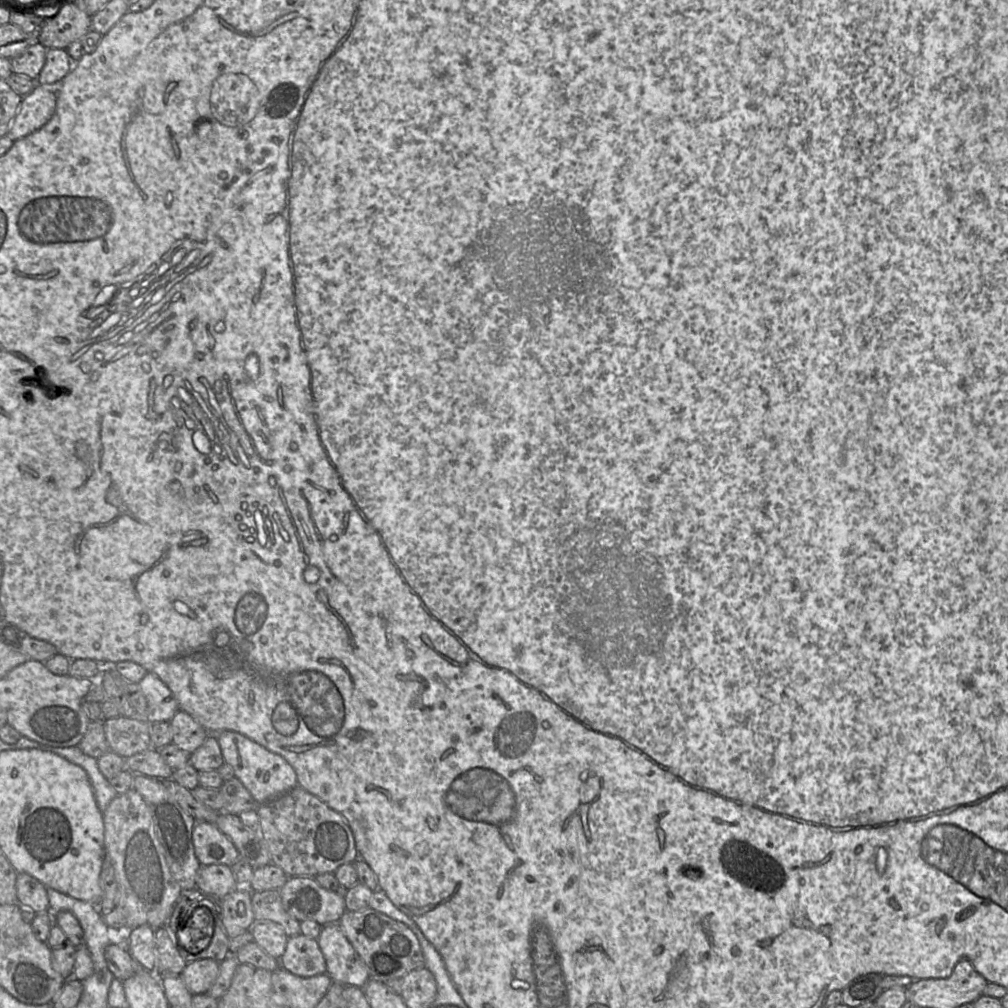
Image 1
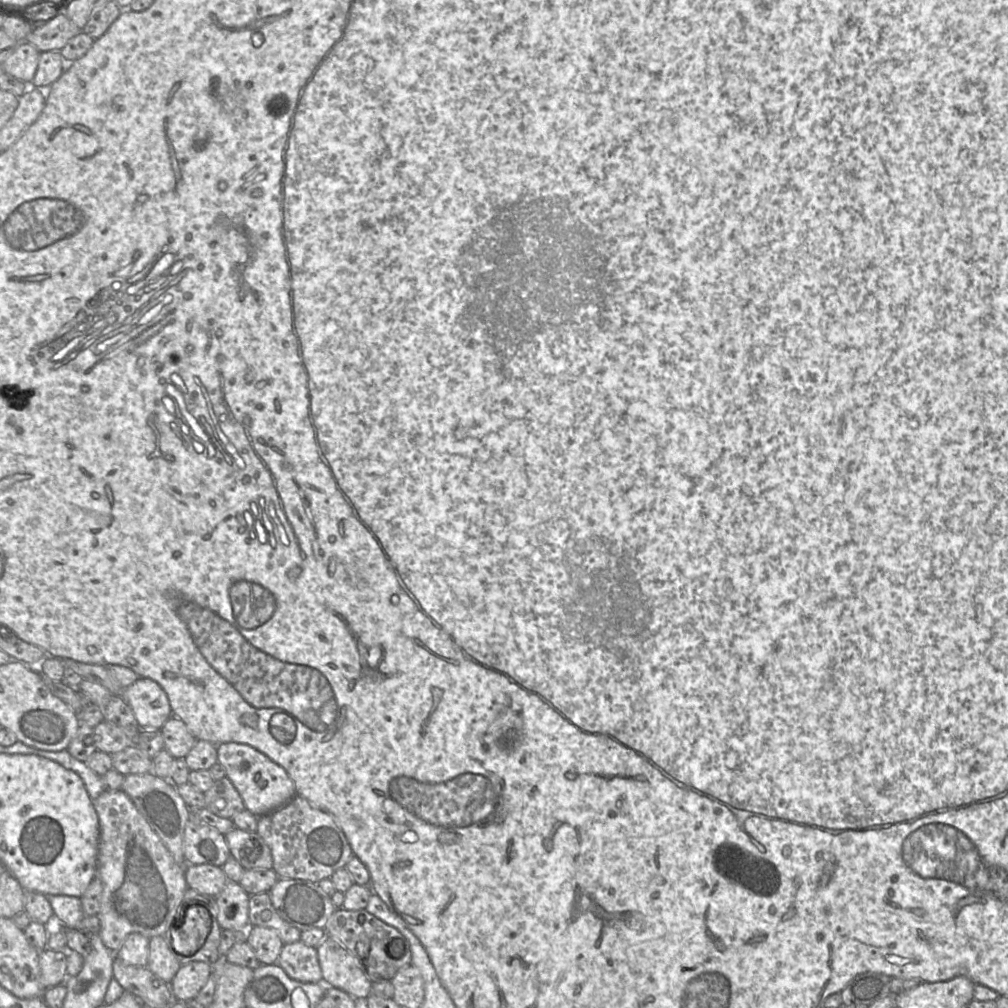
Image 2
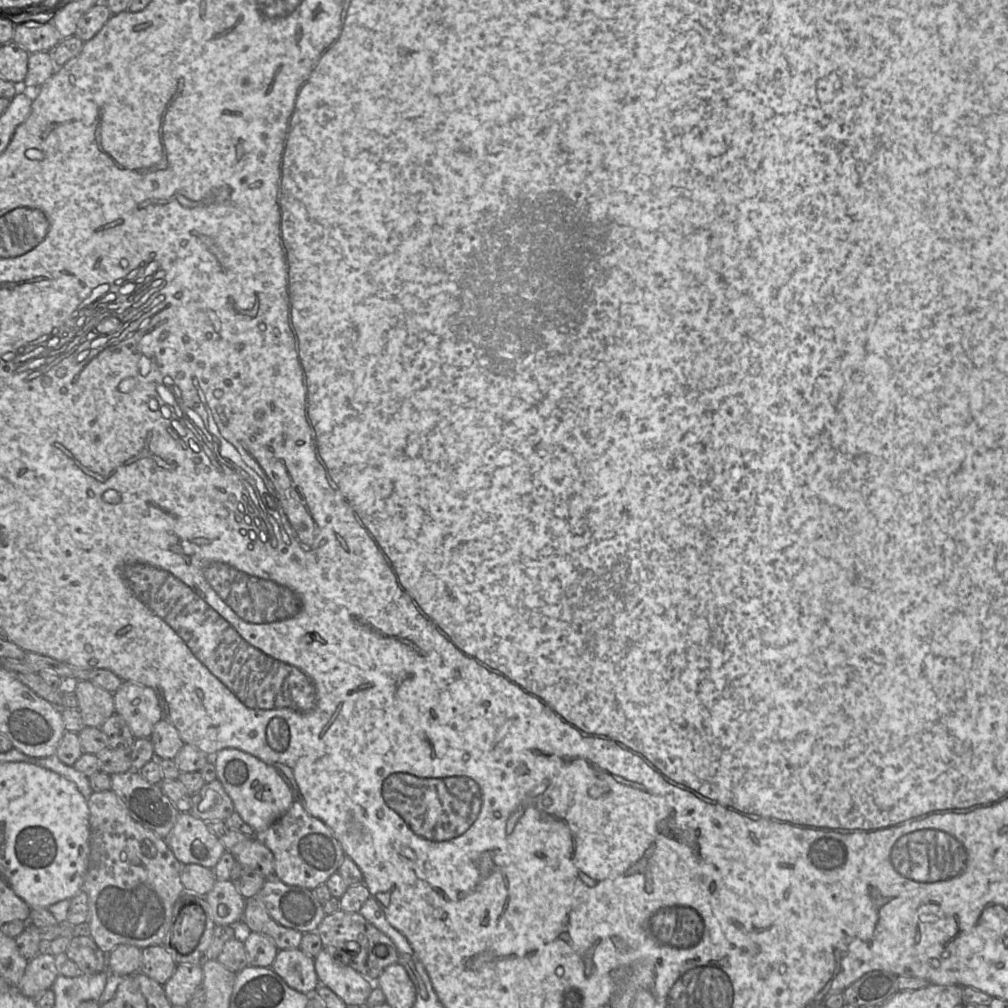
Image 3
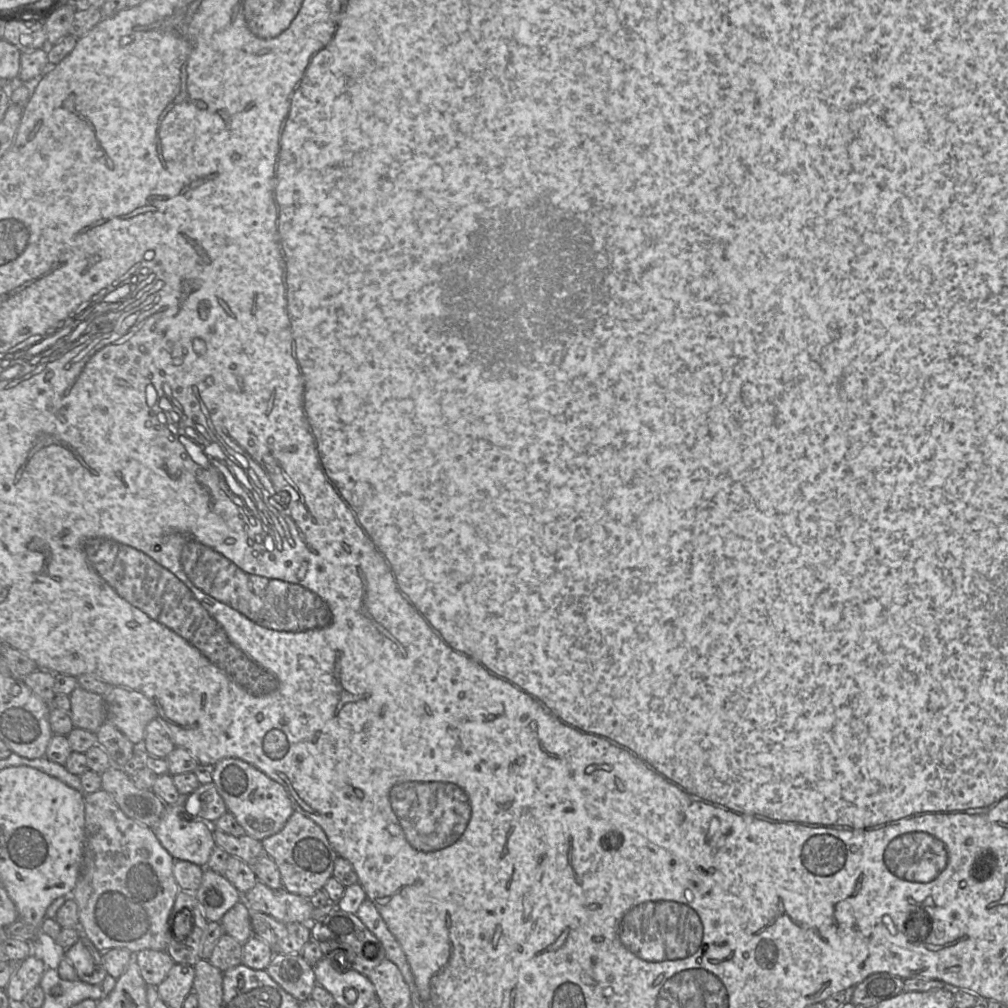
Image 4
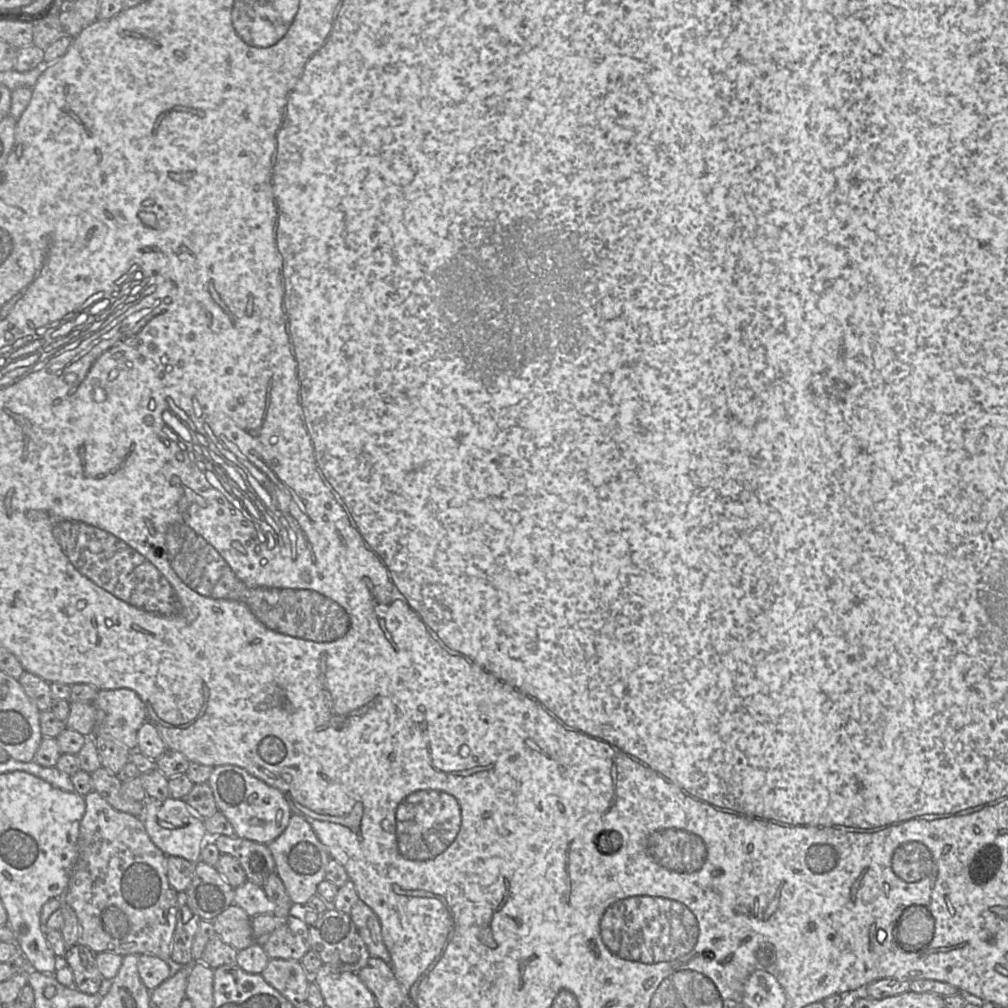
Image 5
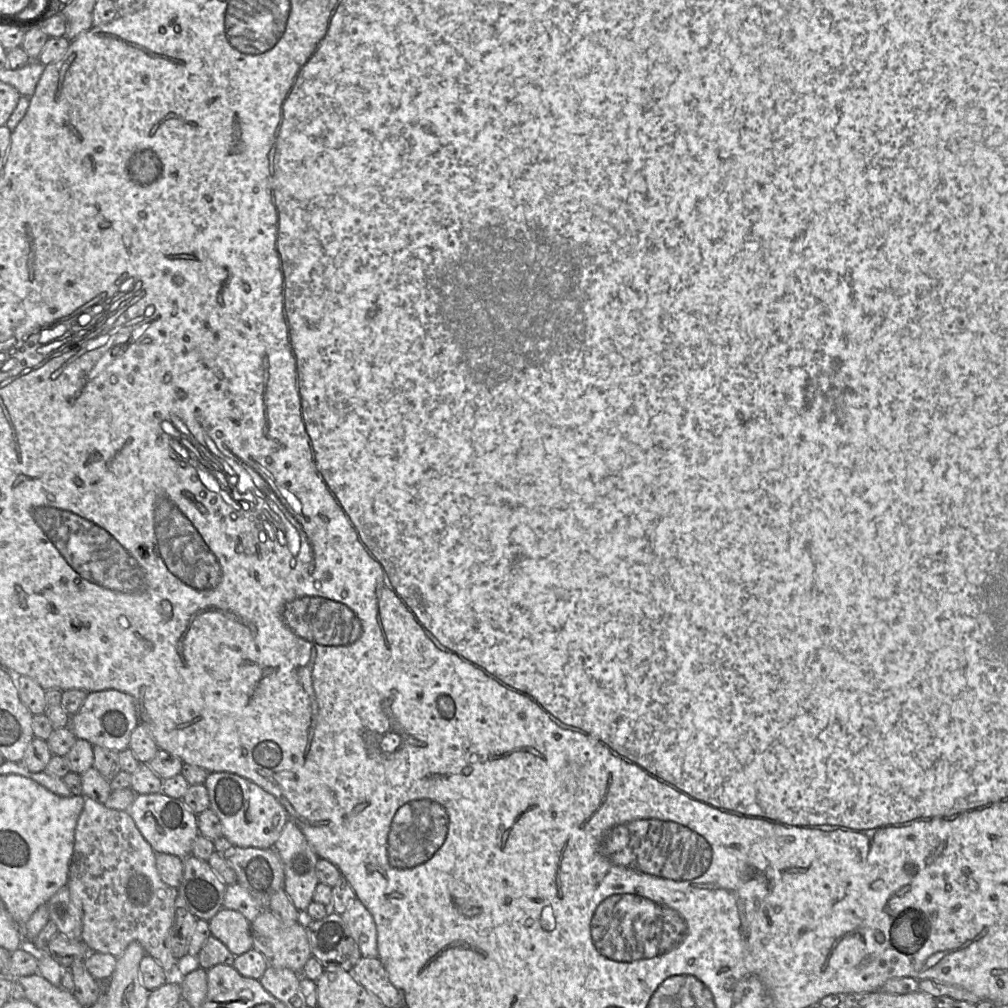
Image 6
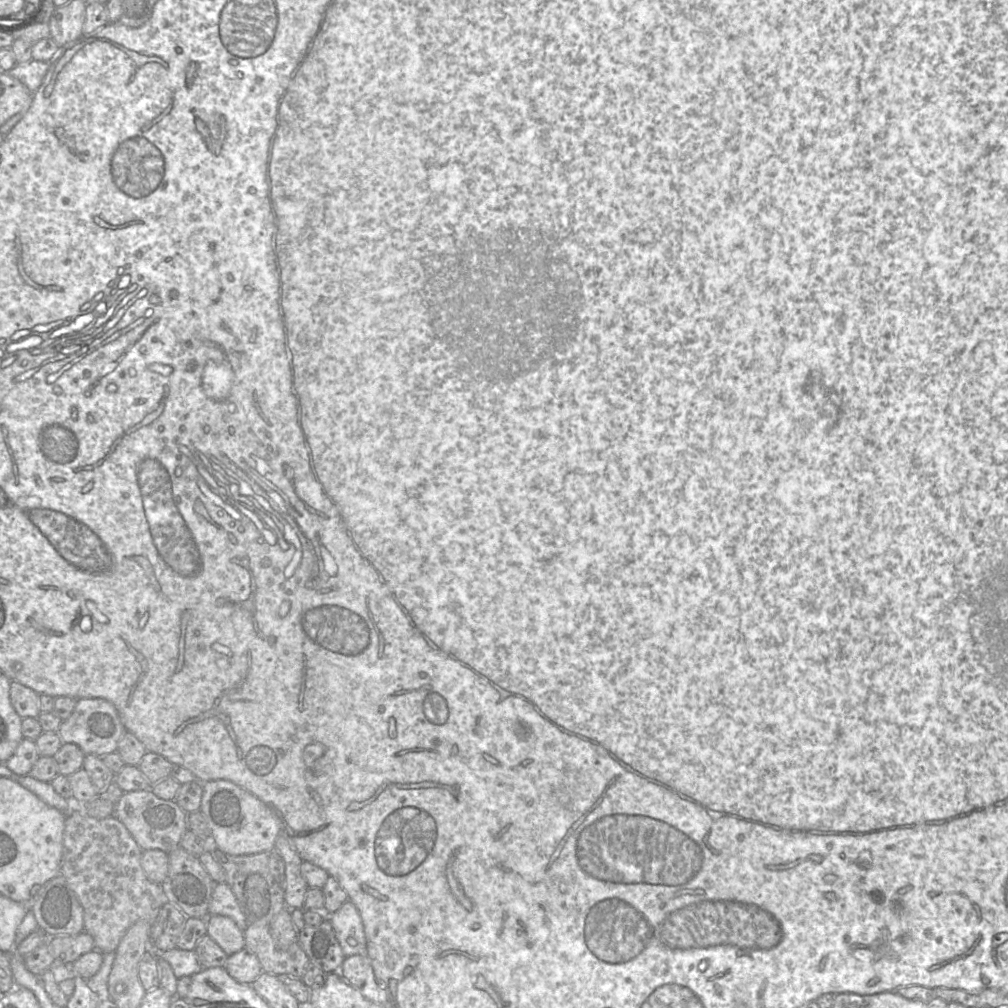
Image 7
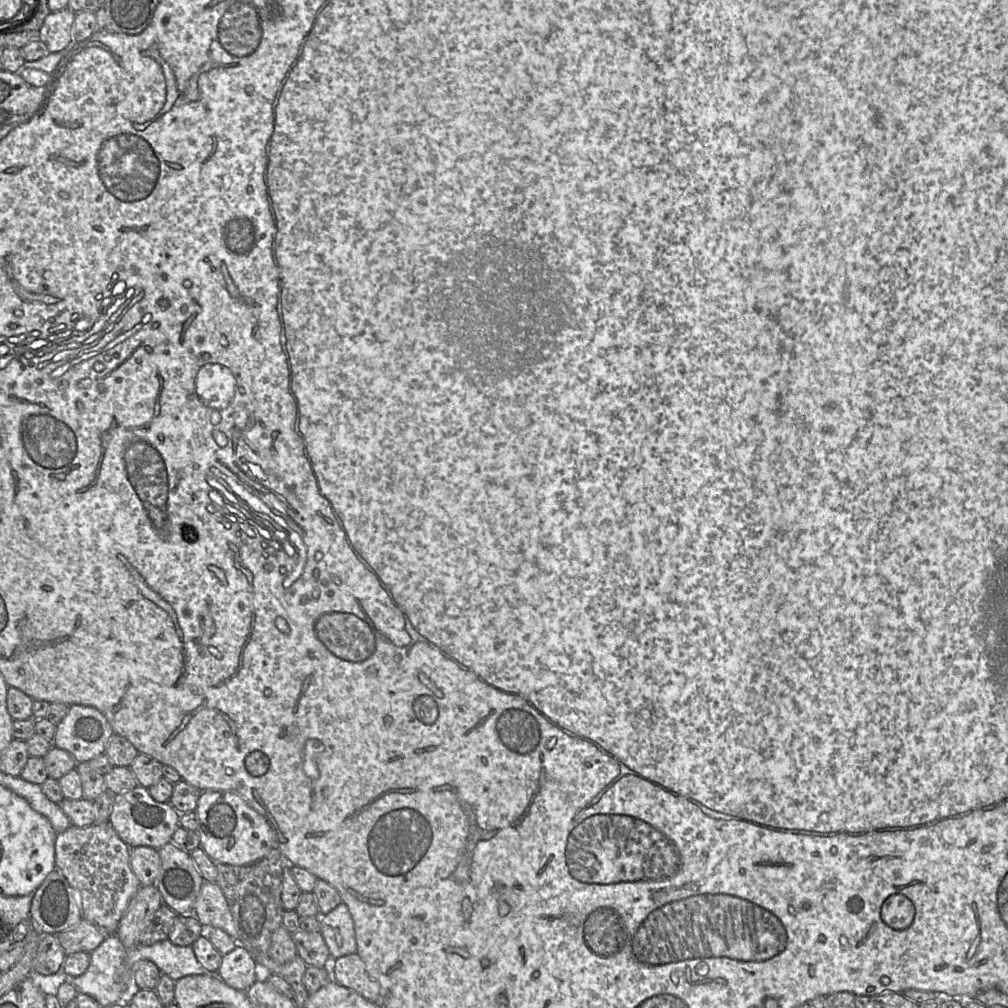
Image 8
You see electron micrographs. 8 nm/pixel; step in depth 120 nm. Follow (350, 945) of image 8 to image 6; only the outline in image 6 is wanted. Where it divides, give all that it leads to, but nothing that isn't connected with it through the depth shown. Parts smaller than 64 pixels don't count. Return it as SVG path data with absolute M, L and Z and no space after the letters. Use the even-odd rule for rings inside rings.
M356 897L340 915L357 943L361 956L378 957L376 925L363 903Z

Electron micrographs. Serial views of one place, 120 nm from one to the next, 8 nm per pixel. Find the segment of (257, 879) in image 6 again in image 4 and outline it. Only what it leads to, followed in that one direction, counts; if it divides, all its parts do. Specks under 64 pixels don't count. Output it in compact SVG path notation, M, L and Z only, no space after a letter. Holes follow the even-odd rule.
M214 829L213 837L218 847L223 848L230 856L243 860L252 868L263 855L267 854L261 841L248 835L235 837Z

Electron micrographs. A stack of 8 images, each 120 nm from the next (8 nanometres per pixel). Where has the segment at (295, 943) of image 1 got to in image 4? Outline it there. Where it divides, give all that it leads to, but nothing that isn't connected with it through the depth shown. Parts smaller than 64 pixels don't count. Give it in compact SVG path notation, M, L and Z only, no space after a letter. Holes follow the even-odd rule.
M274 954L268 967L268 975L299 1002L311 998L316 978L301 954Z

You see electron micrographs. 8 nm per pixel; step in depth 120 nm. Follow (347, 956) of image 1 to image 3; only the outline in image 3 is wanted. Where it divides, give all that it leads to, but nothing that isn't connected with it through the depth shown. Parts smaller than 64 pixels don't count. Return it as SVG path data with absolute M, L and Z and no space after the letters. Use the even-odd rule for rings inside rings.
M322 948L315 956L314 967L319 985L330 988L347 1006L365 1007L366 1000L374 988L372 981L350 965L338 964L327 948Z

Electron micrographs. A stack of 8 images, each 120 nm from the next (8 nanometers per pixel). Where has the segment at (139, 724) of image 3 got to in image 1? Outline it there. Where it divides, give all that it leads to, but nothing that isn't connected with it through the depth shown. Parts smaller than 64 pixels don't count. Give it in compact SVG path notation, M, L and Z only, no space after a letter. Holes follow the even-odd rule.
M147 672L138 684L147 699L146 717L139 718L145 719L150 724L170 721L179 710L178 702L170 688L156 674L151 672Z

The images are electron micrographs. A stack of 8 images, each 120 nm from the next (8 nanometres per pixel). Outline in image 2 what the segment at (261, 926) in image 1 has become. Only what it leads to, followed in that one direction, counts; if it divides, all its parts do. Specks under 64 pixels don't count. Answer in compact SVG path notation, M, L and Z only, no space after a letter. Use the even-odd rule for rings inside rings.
M249 926L246 942L251 946L260 964L276 964L284 945L276 930Z

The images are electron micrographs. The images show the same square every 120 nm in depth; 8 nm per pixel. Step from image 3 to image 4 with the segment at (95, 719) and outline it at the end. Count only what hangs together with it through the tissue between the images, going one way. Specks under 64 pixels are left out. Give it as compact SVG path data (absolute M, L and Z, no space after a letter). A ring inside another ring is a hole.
M77 686L69 695L70 715L74 727L96 733L107 721L104 696Z

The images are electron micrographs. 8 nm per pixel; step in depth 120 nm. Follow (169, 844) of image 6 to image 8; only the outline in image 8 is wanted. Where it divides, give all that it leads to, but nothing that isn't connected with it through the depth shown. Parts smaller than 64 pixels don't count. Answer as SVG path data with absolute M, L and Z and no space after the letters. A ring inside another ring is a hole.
M138 785L132 790L116 794L109 822L130 848L147 846L159 849L168 842L179 825L180 813L169 802L158 802L149 793L148 788Z

